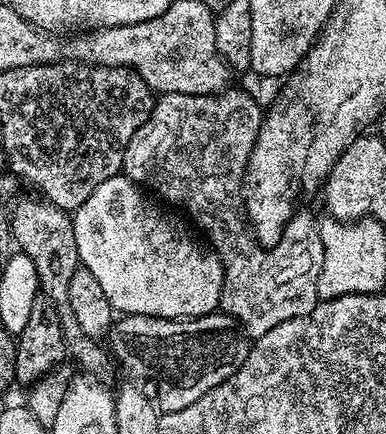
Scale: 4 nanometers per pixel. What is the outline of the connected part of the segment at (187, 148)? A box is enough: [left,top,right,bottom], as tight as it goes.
[122,86,324,338]

